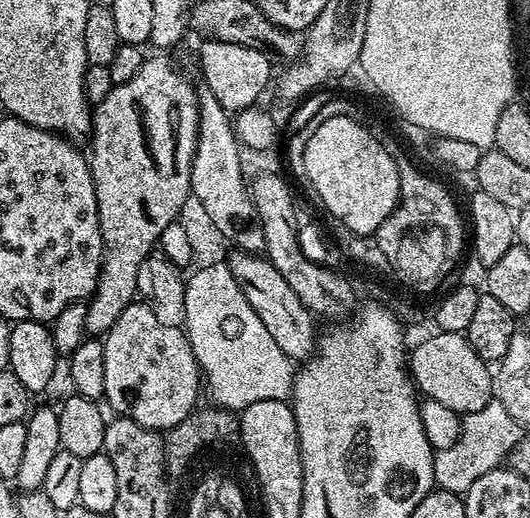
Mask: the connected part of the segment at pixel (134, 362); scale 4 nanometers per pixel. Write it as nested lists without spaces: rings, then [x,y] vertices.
[[[136,300],[114,320],[102,341],[106,352],[103,401],[109,402],[117,415],[167,432],[193,413],[196,393],[202,390],[202,373],[181,327],[163,325],[143,301]]]

